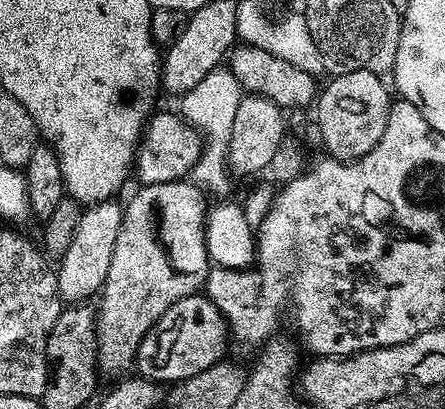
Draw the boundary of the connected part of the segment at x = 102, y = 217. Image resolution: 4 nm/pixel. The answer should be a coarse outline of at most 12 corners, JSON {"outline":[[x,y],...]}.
{"outline":[[122,204],[86,206],[59,260],[61,302],[96,296],[111,269]]}

